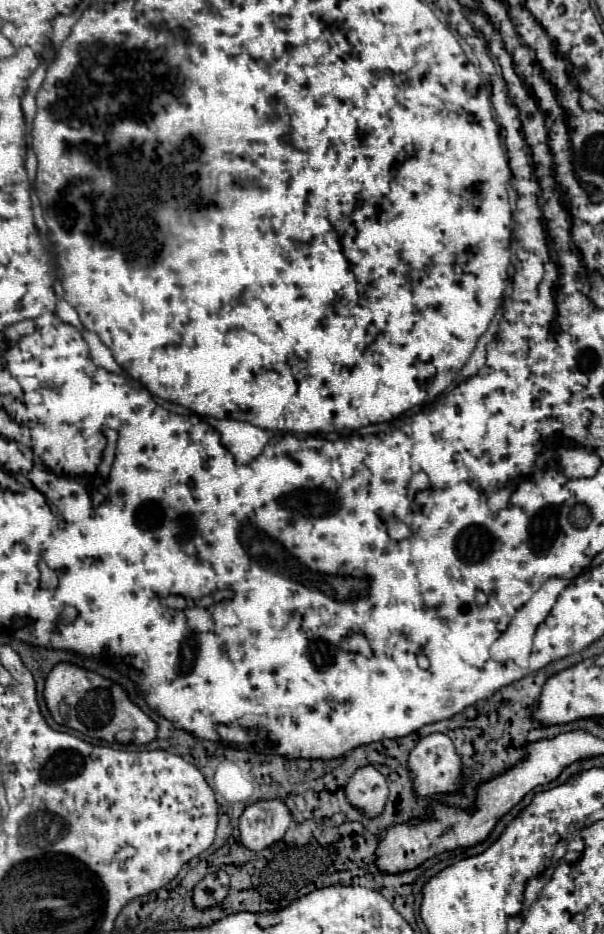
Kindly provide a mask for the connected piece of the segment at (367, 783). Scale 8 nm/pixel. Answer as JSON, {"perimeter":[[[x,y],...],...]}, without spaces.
{"perimeter":[[[374,766],[358,768],[358,772],[354,772],[350,782],[346,784],[344,792],[346,800],[366,816],[376,818],[384,812],[384,804],[388,800],[388,784]]]}

